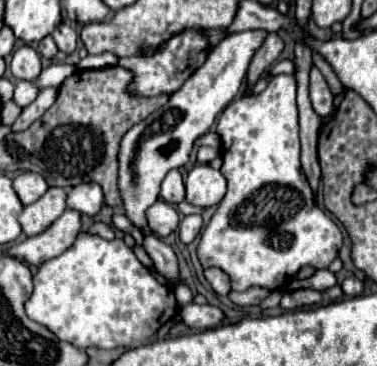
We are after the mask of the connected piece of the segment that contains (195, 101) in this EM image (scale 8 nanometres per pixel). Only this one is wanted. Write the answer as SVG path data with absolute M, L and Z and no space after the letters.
M243 31L243 33L231 33L223 41L219 41L205 65L201 65L187 81L185 85L169 97L169 101L153 111L147 119L133 125L121 141L119 147L119 193L123 201L125 217L143 233L143 249L153 259L157 271L171 281L179 279L179 267L177 257L169 245L165 245L161 239L153 237L153 231L149 229L145 211L157 201L159 197L159 185L163 177L177 167L183 167L189 161L189 153L193 147L193 141L209 131L215 117L233 101L237 95L243 77L247 73L249 61L257 47L263 43L267 31Z

